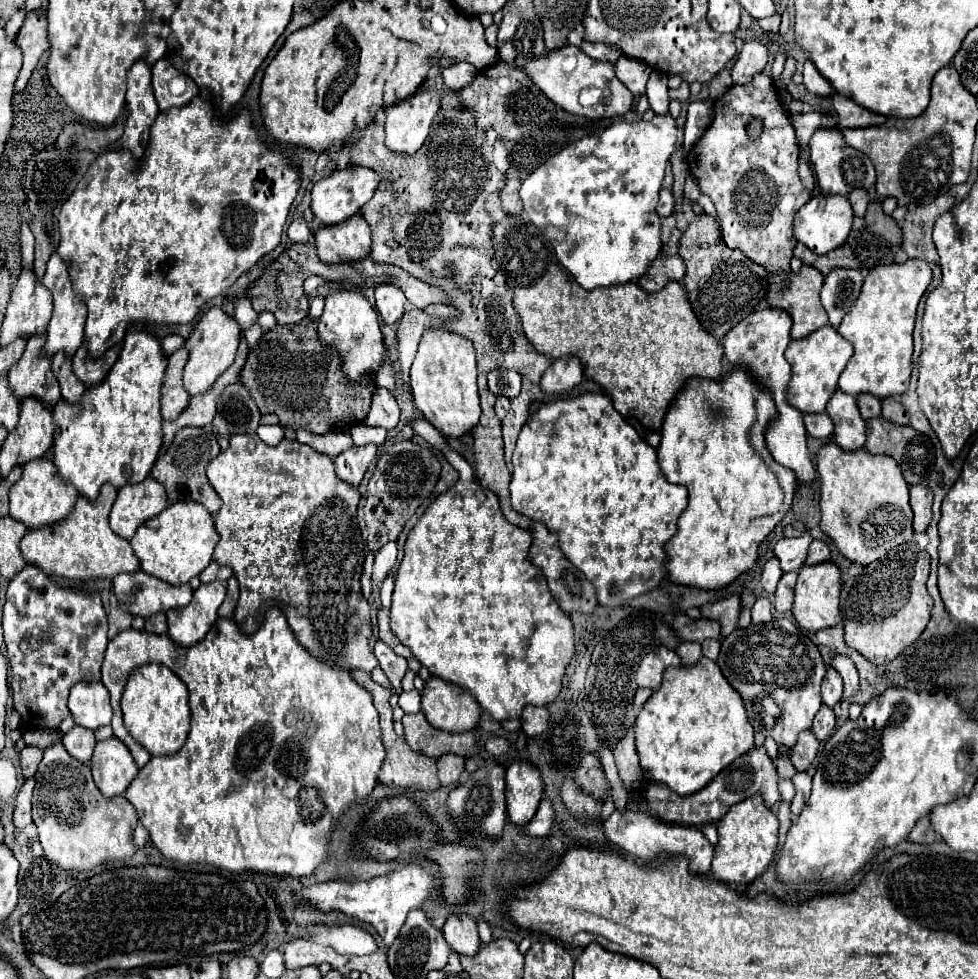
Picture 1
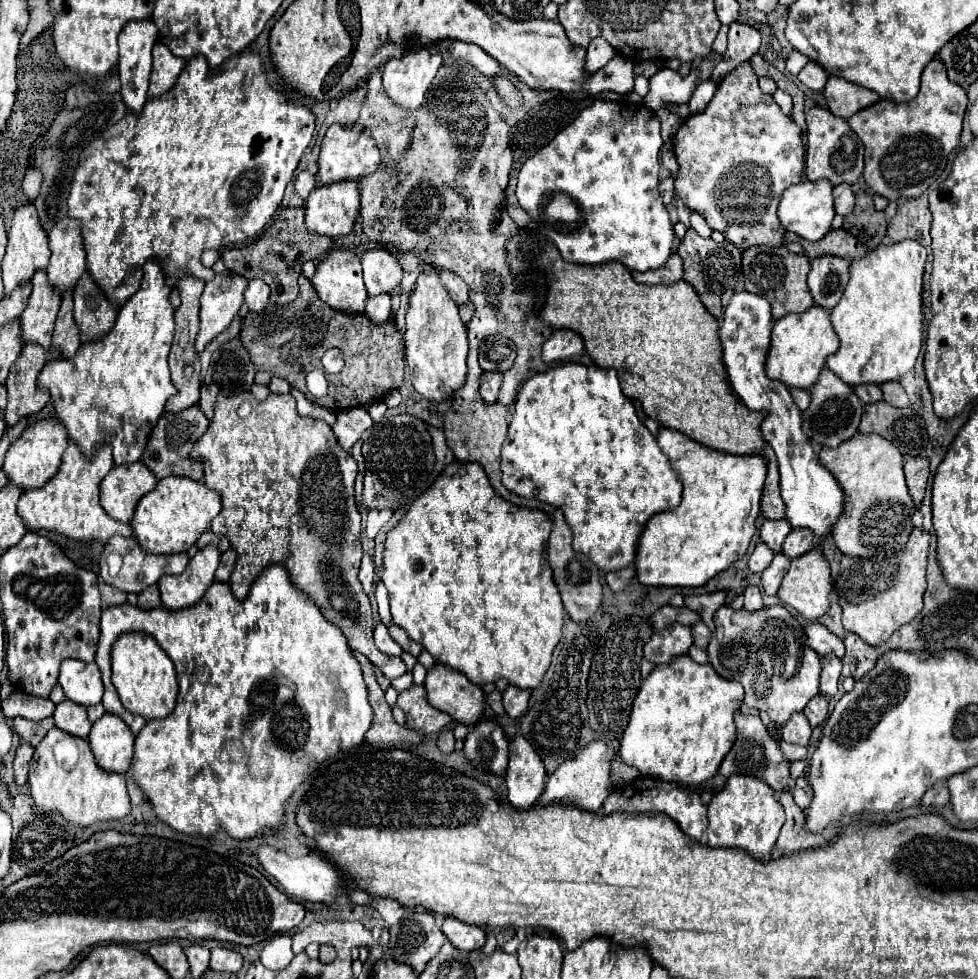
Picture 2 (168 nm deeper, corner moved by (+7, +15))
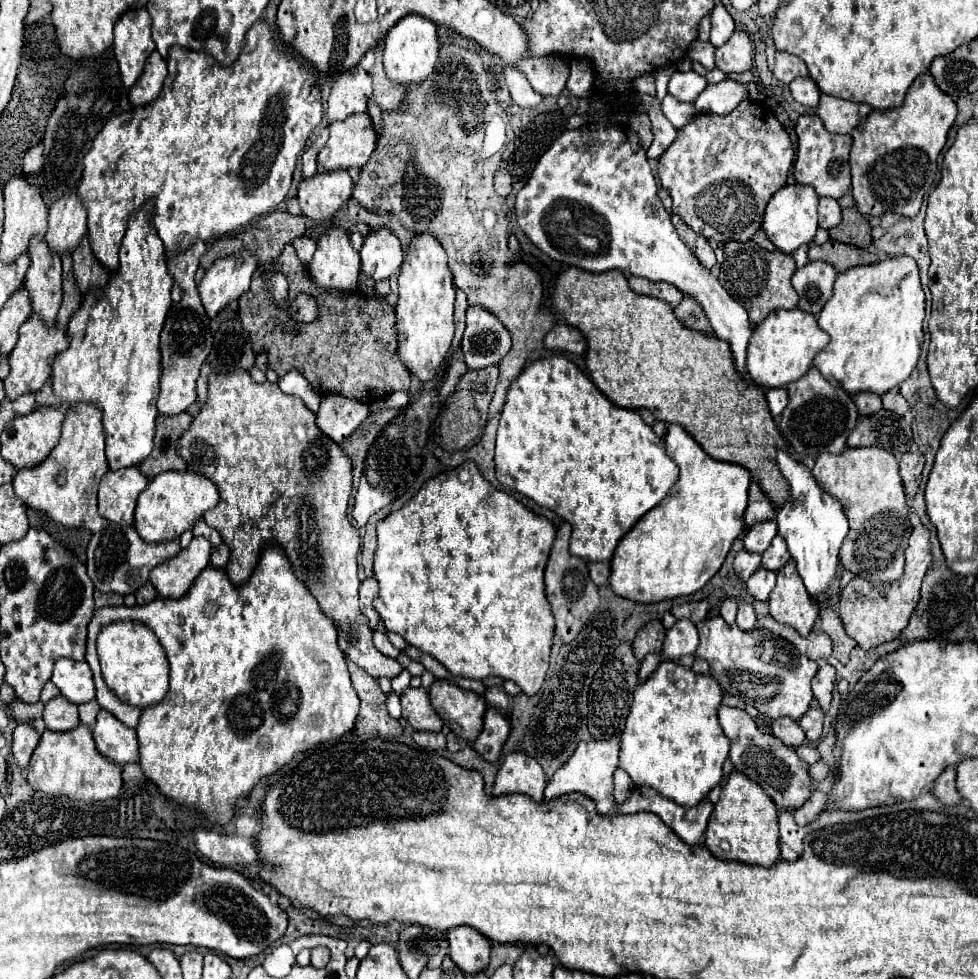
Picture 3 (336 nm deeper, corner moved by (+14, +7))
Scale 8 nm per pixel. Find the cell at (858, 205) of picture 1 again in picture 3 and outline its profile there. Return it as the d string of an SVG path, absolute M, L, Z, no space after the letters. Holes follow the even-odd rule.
M820 198L820 204L818 204L818 226L828 230L828 228L838 226L840 220L842 220L842 212L840 212L838 200Z

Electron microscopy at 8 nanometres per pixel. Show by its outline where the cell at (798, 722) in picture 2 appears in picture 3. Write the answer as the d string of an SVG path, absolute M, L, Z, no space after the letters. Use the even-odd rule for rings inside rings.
M792 718L774 720L774 722L772 722L772 734L774 734L776 738L780 738L786 746L792 746L792 748L804 744L804 740L806 740L804 730L802 730L800 724L798 724L796 720L792 720Z

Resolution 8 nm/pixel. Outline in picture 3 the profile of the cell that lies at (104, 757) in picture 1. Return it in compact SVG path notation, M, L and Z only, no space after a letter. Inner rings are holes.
M100 710L98 722L92 728L96 746L100 754L110 758L112 762L124 766L130 762L138 762L138 740L134 728L124 728L116 716Z

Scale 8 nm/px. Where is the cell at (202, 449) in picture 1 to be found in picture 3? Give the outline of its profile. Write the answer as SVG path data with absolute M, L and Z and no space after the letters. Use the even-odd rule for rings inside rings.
M180 412L176 416L164 416L158 414L156 418L156 436L154 436L154 450L152 454L140 462L140 472L148 478L168 472L168 470L186 470L186 460L176 454L176 442L182 436L182 432L190 426L192 414Z

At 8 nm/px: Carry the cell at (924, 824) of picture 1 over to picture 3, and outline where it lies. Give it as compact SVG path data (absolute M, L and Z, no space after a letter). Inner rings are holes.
M946 768L938 780L932 786L932 792L944 802L944 804L958 804L960 792L956 792L956 768Z

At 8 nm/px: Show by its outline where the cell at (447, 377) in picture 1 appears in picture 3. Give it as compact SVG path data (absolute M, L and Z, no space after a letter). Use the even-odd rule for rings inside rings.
M432 232L414 234L398 276L400 298L396 304L398 354L408 370L424 384L432 380L454 338L456 286L448 268L448 254Z

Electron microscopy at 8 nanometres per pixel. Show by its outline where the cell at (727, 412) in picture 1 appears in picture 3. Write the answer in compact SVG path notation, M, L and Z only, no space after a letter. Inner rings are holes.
M670 424L664 440L668 454L676 460L680 468L680 476L672 486L672 492L656 508L652 508L652 512L638 520L638 524L634 524L634 528L620 540L610 560L608 586L620 598L642 604L694 594L718 572L734 538L744 530L742 516L748 504L748 486L752 480L746 468L730 462L718 462L708 456L702 446L680 424Z

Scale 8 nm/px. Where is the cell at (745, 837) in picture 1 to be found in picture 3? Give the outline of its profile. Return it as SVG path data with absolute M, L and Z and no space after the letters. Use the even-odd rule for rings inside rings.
M734 770L722 788L720 800L708 820L704 834L706 848L722 860L738 860L744 864L772 866L780 858L778 848L778 810L772 798L748 776Z

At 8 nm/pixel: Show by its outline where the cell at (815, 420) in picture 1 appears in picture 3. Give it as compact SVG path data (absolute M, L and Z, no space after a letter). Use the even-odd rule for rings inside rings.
M770 388L766 392L766 400L768 400L772 416L780 416L788 404L788 392L786 392L786 388Z

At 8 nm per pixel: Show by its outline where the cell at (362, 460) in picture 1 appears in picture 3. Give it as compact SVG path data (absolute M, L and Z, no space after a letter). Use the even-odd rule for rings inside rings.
M322 396L320 410L316 414L316 424L326 436L330 436L334 442L342 444L344 438L348 438L362 424L362 420L366 420L368 412L370 412L370 406L360 404L360 400L344 400L344 396Z

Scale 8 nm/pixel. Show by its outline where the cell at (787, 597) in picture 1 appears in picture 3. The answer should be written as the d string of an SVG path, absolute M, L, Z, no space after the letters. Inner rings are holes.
M758 568L746 582L746 588L750 592L752 598L756 600L768 600L772 588L776 584L776 572L766 570L766 568Z

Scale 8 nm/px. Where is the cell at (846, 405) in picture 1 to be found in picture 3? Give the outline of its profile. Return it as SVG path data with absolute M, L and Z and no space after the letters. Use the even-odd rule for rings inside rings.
M814 366L796 382L786 386L788 390L788 408L780 414L780 430L792 450L798 456L820 456L824 452L830 454L840 454L846 450L846 440L852 428L856 426L858 420L858 410L856 404L852 402L852 396L844 392L842 388L832 386Z

